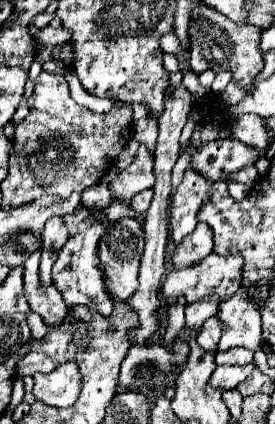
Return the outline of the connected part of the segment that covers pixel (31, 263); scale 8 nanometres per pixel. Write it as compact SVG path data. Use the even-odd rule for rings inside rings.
M38 248L24 262L24 294L28 298L30 308L34 312L38 312L48 326L56 326L66 316L68 308L62 300L62 292L58 292L58 288L54 288L54 284L42 288L42 282L38 278L40 254L42 254L42 250Z

